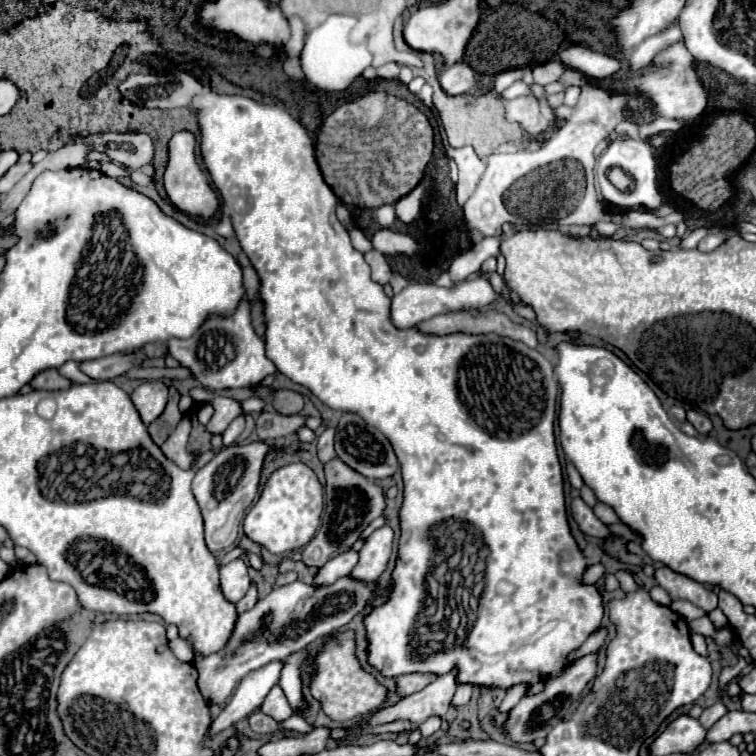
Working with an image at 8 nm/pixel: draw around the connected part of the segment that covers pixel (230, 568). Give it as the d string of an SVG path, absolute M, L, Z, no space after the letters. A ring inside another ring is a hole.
M235 558L221 568L221 590L227 600L239 602L249 586L249 564L243 558Z

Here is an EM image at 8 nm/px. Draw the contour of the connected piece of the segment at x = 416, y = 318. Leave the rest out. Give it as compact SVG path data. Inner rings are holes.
M477 278L471 282L459 282L451 288L441 288L435 284L409 284L403 292L395 294L391 300L391 320L399 328L411 328L417 326L419 322L425 322L427 318L433 318L443 312L459 312L459 310L471 310L471 308L481 308L497 300L499 296L493 292L491 284L485 278Z

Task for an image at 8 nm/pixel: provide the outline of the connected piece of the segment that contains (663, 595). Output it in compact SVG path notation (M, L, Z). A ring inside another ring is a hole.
M653 586L653 588L649 590L649 596L651 596L657 604L661 604L661 606L671 606L671 596L669 596L667 590L663 590L661 586Z

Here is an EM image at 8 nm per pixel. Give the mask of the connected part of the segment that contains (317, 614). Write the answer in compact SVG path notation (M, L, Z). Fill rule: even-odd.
M341 578L339 582L319 590L299 580L287 586L273 588L273 592L259 600L253 610L239 616L235 634L231 636L231 642L225 646L225 650L195 662L195 668L199 672L197 686L203 698L207 698L209 704L223 704L235 690L237 682L241 682L241 678L249 672L273 660L283 660L291 652L307 648L319 636L345 626L351 618L361 614L373 600L373 590L373 586L351 578Z

